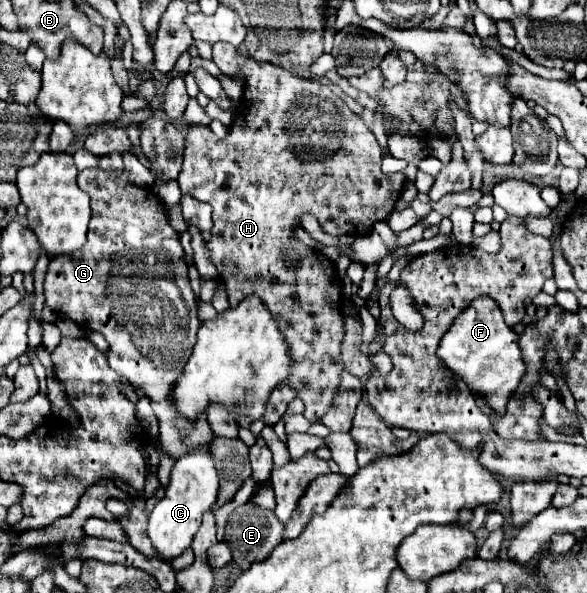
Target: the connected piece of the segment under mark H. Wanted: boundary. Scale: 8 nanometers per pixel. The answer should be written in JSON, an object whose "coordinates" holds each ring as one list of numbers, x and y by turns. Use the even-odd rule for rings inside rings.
{"coordinates":[[219,43,219,45,213,45,213,61,215,61,215,65,225,73,225,75,233,75,233,73,237,73,237,71,243,71,245,73,245,77,243,77,243,83,245,83,245,87,243,87,243,95,237,103,237,111,235,111,235,117,233,117,233,124,231,125,231,128,229,129,229,133,225,139,215,139,215,135,209,131,209,127,205,127,205,125,193,125,191,129,189,129,189,133,187,133,187,137,185,137,185,159,183,159,183,171,181,171,181,175,179,175,179,187,181,187,181,191,183,193,189,193,189,195,193,195,193,197,197,197,199,201,205,201,205,203,209,203,211,207,213,208,213,213,212,213,212,219,213,219,213,228,211,231,211,239,209,242,206,242,206,247,210,253,210,258,213,264,221,271,218,271,219,278,223,281,224,285,226,285,226,292,228,294,229,298,229,303,235,302,236,304,239,304,241,302,241,299,243,297,247,297,247,295,257,295,261,301,263,301,263,305,269,309,269,313,273,315,273,319,275,319,275,323,277,323,277,327,281,329,281,333,285,335,285,343,287,343,287,347,289,347,289,355,291,355,291,359,293,359,293,367,291,367,291,373,289,373,289,377,271,393,271,397,269,397,269,401,267,401,267,409,265,409,265,413,263,413,263,421,265,421,265,425,275,425,277,421,281,421,281,417,283,417,283,413,285,413,285,409,287,409,287,403,289,401,292,401,294,398,299,397,299,399,303,399,303,403,305,403,305,417,309,419,309,421,317,421,319,417,323,417,327,411,329,411,329,407,332,406,333,399,337,395,335,387,337,387,337,383,339,383,339,373,341,373,341,351,339,351,339,347,341,347,341,341,343,341,343,335,345,335,345,319,343,319,343,297,341,297,341,283,337,283,337,271,335,271,335,265,333,263,329,263,325,257,321,257,321,255,317,255,317,253,313,253,313,255,303,255,303,259,299,259,299,263,297,265,293,265,293,261,291,259,285,259,285,255,283,255,283,248,288,248,289,246,293,245,293,231,299,227,299,221,301,221,301,215,305,215,305,213,311,213,311,215,315,215,317,217,317,221,319,221,319,225,321,225,321,229,325,231,325,233,329,233,329,235,335,235,335,237,339,237,339,235,367,235,367,233,371,233,371,229,373,229,373,223,377,223,377,221,385,221,389,215,391,215,391,211,395,209,395,203,397,203,397,199,401,197,401,191,403,191,403,183,405,183,405,177,403,177,403,173,393,173,393,175,389,174,384,174,382,169,381,169,381,159,383,159,383,147,379,145,379,143,375,143,375,137,371,135,371,131,363,125,363,119,361,117,357,117,347,105,339,105,339,103,343,103,343,101,339,101,339,97,333,93,333,89,331,87,325,87,325,85,319,85,317,81,307,81,307,79,299,79,299,77,295,77,295,75,291,75,291,73,287,73,285,69,281,69,281,67,277,67,277,65,271,65,271,63,257,63,257,61,251,61,249,57,245,57,245,55,239,55,237,53,237,49,231,49,231,45,227,45,227,43],[247,105,255,105,255,113,251,113,251,109,247,109],[291,137,306,137,303,139,303,150,299,150,299,152,304,152,304,153,310,153,312,152,318,152,318,153,323,153,323,154,318,154,318,153,313,153,312,156,306,156,305,154,302,153,302,155,297,155,297,159,295,161,289,161,291,157,295,157,295,149,291,147],[281,155,285,155,285,161,279,161,279,157],[230,267,233,267,234,270,236,271,241,271,241,284,237,284,237,282,232,282,232,275,234,275,232,269],[327,281,335,281,335,289,323,289,323,285,327,285]]}

